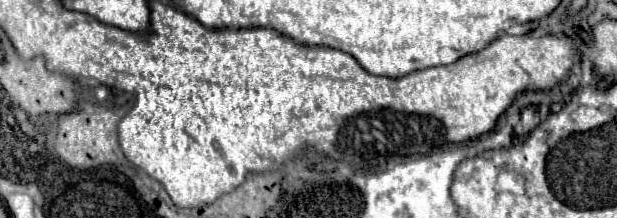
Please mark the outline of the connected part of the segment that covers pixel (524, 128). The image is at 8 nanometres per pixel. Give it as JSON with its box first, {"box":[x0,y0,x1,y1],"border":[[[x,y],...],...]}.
{"box":[514,107,540,139],"border":[[[526,107],[526,109],[522,111],[520,125],[516,125],[516,127],[514,127],[514,135],[516,135],[516,139],[526,137],[534,127],[538,127],[538,123],[540,123],[538,109],[534,109],[534,107]]]}

